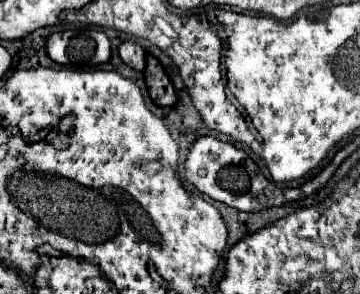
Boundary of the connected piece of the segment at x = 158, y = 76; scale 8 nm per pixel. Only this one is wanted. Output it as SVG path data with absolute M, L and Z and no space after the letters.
M147 55L147 65L145 65L143 75L145 75L149 95L155 101L155 105L161 105L161 107L175 105L175 101L177 101L175 89L173 89L171 81L169 81L167 73L163 71L161 63L153 55Z

